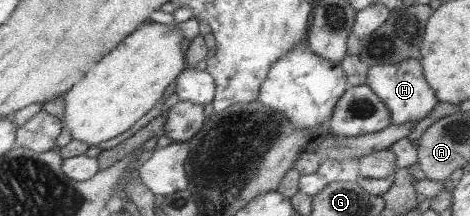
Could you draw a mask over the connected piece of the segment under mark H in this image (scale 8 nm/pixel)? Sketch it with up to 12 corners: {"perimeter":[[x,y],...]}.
{"perimeter":[[421,64],[369,66],[366,86],[392,124],[418,121],[437,103]]}

